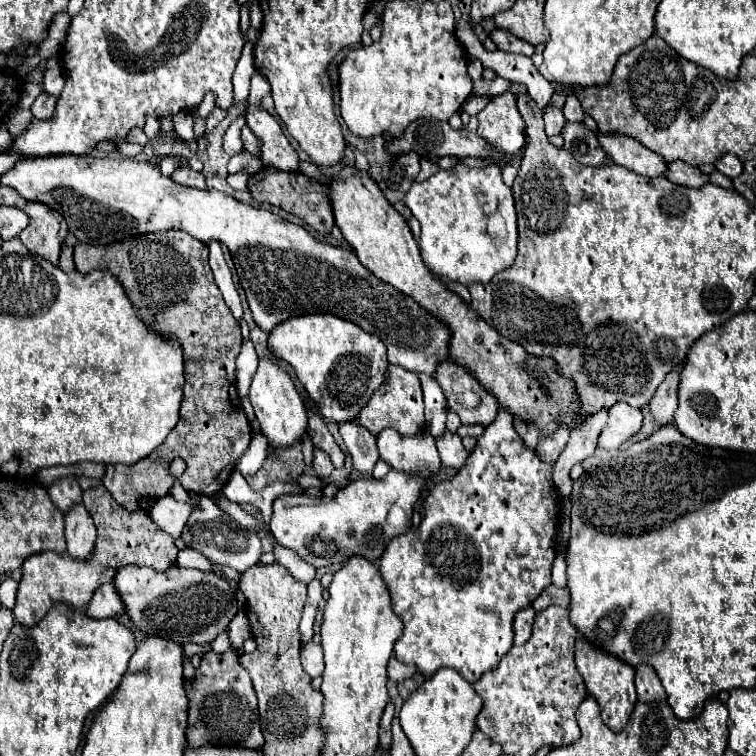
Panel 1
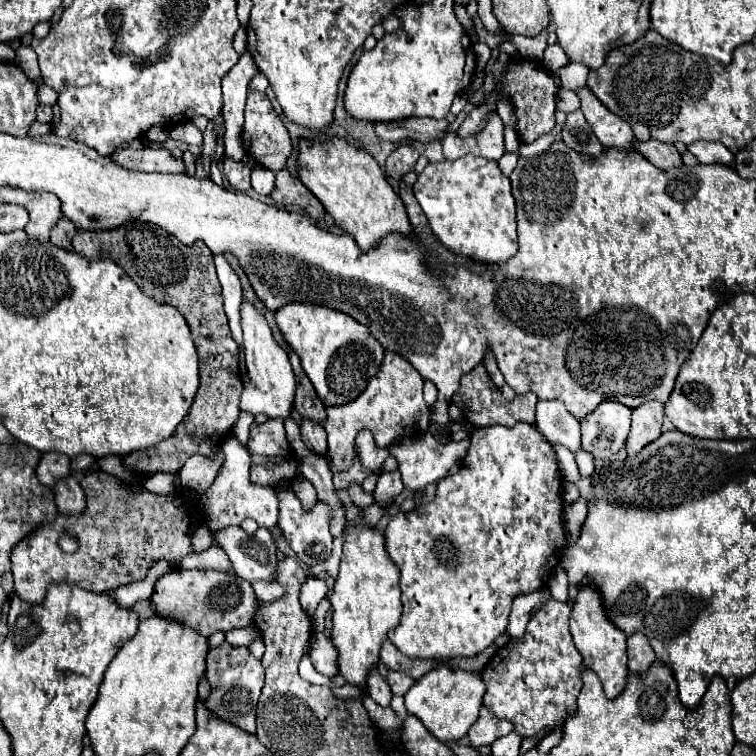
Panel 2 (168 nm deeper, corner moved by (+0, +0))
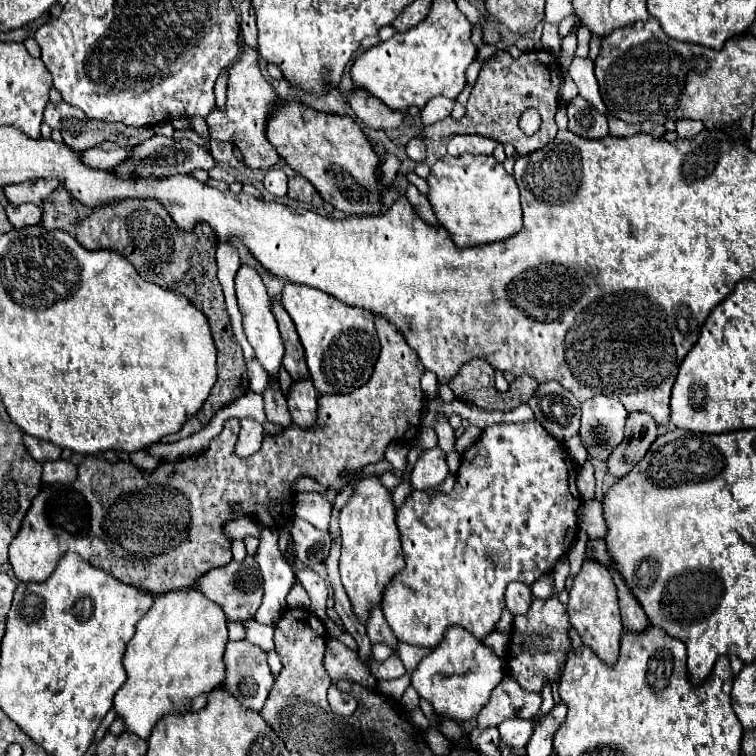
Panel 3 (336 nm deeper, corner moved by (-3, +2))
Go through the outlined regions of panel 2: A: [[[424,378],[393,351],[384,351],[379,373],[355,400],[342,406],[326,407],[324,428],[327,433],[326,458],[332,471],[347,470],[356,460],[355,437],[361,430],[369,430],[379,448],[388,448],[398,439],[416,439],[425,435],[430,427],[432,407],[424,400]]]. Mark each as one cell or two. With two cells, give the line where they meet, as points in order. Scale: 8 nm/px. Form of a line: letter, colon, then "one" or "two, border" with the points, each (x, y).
A: one

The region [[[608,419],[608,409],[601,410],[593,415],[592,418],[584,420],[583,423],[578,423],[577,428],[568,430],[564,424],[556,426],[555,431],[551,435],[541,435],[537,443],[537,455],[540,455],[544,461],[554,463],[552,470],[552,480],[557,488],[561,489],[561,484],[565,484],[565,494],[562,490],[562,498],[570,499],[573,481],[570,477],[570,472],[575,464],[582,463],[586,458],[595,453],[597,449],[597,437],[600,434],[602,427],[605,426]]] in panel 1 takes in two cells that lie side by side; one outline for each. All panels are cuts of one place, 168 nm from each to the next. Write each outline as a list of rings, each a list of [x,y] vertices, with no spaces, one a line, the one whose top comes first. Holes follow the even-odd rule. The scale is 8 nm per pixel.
[[[608,409],[597,412],[592,418],[584,420],[583,423],[578,423],[577,428],[570,430],[570,438],[564,453],[556,460],[552,470],[554,485],[561,489],[561,484],[565,484],[565,494],[562,490],[562,498],[570,499],[573,485],[570,472],[575,464],[582,463],[595,453],[597,437],[602,427],[605,426],[606,419],[608,419]]]
[[[564,424],[556,426],[551,435],[541,435],[537,443],[537,455],[544,461],[555,463],[559,456],[564,453],[565,446],[570,438],[570,430]]]

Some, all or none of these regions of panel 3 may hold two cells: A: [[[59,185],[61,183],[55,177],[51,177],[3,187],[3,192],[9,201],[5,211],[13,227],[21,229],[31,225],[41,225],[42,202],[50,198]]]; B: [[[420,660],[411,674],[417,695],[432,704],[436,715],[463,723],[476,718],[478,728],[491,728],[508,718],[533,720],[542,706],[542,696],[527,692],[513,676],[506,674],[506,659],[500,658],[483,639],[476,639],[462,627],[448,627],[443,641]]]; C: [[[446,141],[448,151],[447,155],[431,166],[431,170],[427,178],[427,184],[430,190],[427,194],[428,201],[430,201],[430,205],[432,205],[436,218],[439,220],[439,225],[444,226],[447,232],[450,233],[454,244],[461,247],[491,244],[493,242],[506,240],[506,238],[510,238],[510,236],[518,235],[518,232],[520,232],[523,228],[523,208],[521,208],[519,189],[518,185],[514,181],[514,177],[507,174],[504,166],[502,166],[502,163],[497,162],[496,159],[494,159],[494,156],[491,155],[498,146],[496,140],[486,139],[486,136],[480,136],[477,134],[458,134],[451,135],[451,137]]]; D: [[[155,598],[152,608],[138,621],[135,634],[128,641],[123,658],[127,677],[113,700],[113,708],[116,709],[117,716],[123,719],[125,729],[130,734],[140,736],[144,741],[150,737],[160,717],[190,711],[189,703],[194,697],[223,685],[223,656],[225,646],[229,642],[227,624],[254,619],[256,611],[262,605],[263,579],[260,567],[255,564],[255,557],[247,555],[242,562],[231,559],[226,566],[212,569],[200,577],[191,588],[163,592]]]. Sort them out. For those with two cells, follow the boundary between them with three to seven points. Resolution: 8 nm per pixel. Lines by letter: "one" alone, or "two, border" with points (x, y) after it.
A: two, border (9, 203), (31, 202), (36, 203), (40, 207)
B: two, border (506, 674), (491, 690), (487, 701), (475, 717)
C: two, border (447, 155), (455, 156), (465, 152), (490, 155)
D: two, border (194, 586), (205, 597), (215, 601), (222, 608), (224, 616), (229, 621)

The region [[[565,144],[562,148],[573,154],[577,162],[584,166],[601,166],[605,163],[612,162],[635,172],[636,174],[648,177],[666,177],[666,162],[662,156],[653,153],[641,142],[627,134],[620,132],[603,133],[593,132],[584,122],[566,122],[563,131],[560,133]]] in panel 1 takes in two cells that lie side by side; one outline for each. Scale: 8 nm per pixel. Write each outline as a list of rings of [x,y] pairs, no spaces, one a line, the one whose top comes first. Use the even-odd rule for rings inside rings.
[[[566,122],[560,133],[565,144],[562,148],[573,154],[584,166],[601,166],[609,162],[607,153],[599,145],[596,133],[584,122]]]
[[[600,131],[596,133],[596,136],[599,145],[607,153],[609,162],[618,164],[618,166],[627,168],[636,174],[648,177],[666,177],[666,162],[663,157],[653,153],[652,150],[643,146],[641,142],[638,142],[632,136],[620,134],[620,132],[603,133]]]

